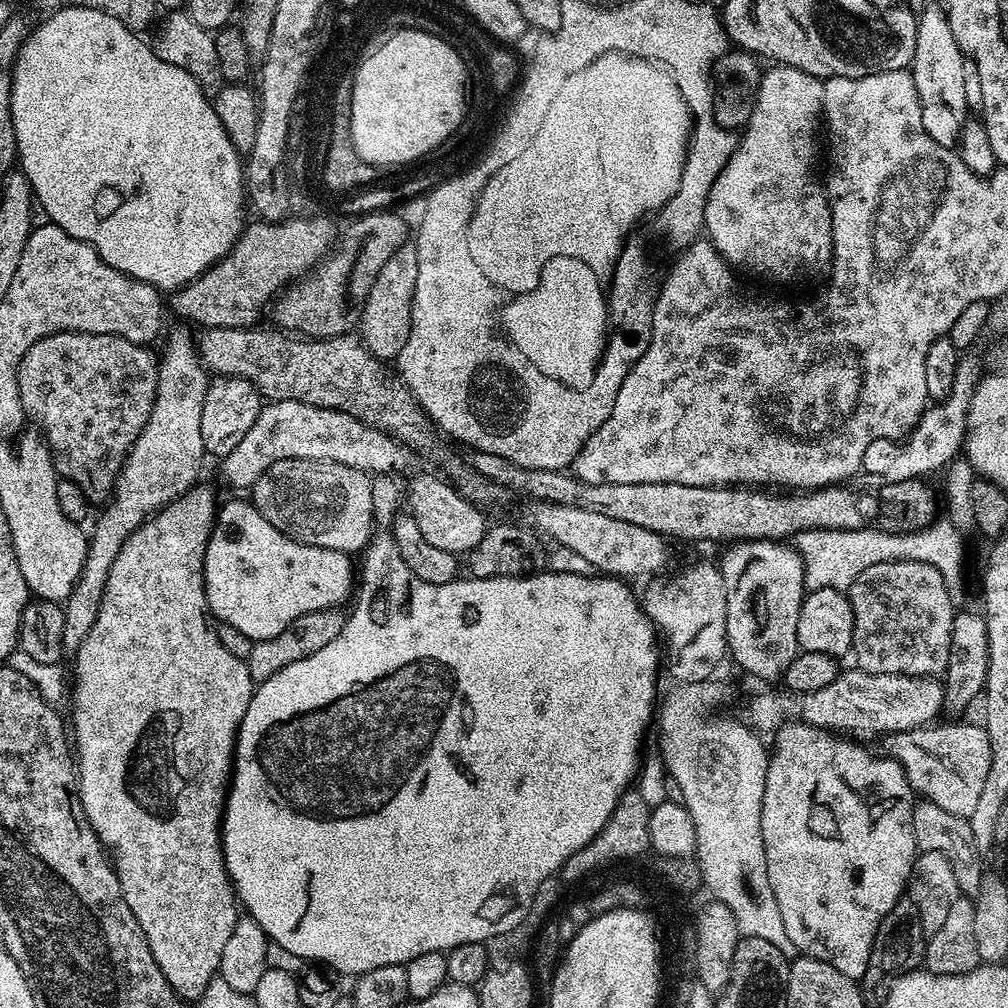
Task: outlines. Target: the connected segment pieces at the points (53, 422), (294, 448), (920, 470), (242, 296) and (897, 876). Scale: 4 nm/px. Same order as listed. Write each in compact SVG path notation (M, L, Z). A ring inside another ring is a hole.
M59 332L50 334L30 350L18 369L18 386L24 415L42 433L52 455L57 477L74 482L88 499L89 505L103 506L112 498L116 475L124 464L125 456L146 426L151 407L154 406L155 388L158 386L159 363L157 353L148 346L130 342L124 336L86 334L85 332Z
M294 399L275 400L261 407L258 418L242 441L230 454L221 457L220 474L230 485L246 490L256 484L270 466L284 460L337 461L373 475L385 475L413 471L418 456L393 436L344 411L310 406Z
M961 359L952 393L943 400L943 402L933 403L925 408L921 414L920 420L912 427L903 441L904 449L900 452L900 458L897 464L889 466L886 476L879 478L874 474L870 480L873 484L879 485L881 480L886 484L893 484L896 481L908 481L927 477L926 474L944 470L953 459L961 455L964 446L964 431L967 429L966 418L968 417L968 407L970 398L976 389L976 381L982 375L982 364L976 360Z
M285 218L275 222L255 222L256 224L249 223L241 232L239 238L236 239L236 245L217 262L208 268L197 280L192 280L189 284L184 285L183 288L175 289L174 295L176 296L172 300L172 308L181 316L181 321L187 322L189 325L200 324L201 329L205 328L250 328L257 323L256 320L260 316L260 311L267 309L269 305L273 303L275 297L281 295L284 289L292 283L294 278L299 278L312 271L325 256L328 255L330 249L337 243L338 240L338 228L331 224L328 218L317 218L318 220L292 220L293 218Z
M785 722L774 733L776 741L770 744L771 752L766 770L766 794L762 800L762 846L766 850L766 878L770 878L770 890L774 890L774 899L778 901L778 911L786 926L786 938L794 942L797 953L813 956L822 962L830 962L834 970L842 970L851 980L859 981L866 974L870 962L870 950L874 946L874 934L890 910L905 895L908 879L912 873L912 864L916 861L918 849L912 825L914 793L902 766L890 756L877 754L872 756L868 748L855 744L855 739L841 738L826 728L815 728L813 724L803 722Z

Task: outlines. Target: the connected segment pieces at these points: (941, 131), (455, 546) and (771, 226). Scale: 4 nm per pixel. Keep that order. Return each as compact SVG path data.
M932 4L923 13L919 13L916 29L918 38L914 46L914 58L910 71L914 78L914 90L918 90L918 100L922 106L922 126L934 142L955 149L964 129L964 121L969 117L970 109L966 102L966 86L962 86L962 66L966 59L950 30L943 7Z
M417 471L412 481L408 484L408 505L407 511L418 522L418 527L422 530L422 535L425 536L433 546L438 546L442 550L450 550L457 554L467 554L471 548L478 546L482 542L485 532L488 531L489 521L484 521L484 516L479 507L473 504L472 501L465 498L462 493L457 492L452 487L451 483L443 475L435 476L432 472Z
M785 64L772 66L760 77L760 89L756 91L756 105L752 108L752 117L748 119L742 135L739 137L734 154L726 162L722 174L714 182L710 190L710 198L706 202L706 214L704 215L704 228L707 239L711 240L713 246L718 250L718 254L727 260L729 265L740 268L753 268L756 272L761 272L764 276L769 276L772 280L788 280L791 276L796 276L799 272L804 272L807 268L820 268L829 263L832 259L832 223L830 222L830 208L825 189L816 181L816 176L812 173L812 167L816 164L816 127L821 127L822 113L824 111L824 86L821 77L811 76L797 68L791 68Z

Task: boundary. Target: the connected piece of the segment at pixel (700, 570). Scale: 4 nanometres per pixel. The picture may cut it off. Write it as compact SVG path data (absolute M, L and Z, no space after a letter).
M696 562L684 567L674 576L656 576L647 581L648 586L640 598L641 608L662 637L664 654L666 657L666 670L670 672L675 681L679 683L698 682L711 679L714 670L727 655L726 636L726 594L724 576L715 563Z

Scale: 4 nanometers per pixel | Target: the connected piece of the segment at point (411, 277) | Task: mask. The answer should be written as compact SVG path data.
M406 242L394 254L390 254L390 262L378 270L378 278L374 278L374 286L370 286L370 294L364 300L364 309L360 312L358 335L370 354L379 360L395 361L402 346L406 346L406 338L410 338L414 290L417 286L418 254L415 243Z

